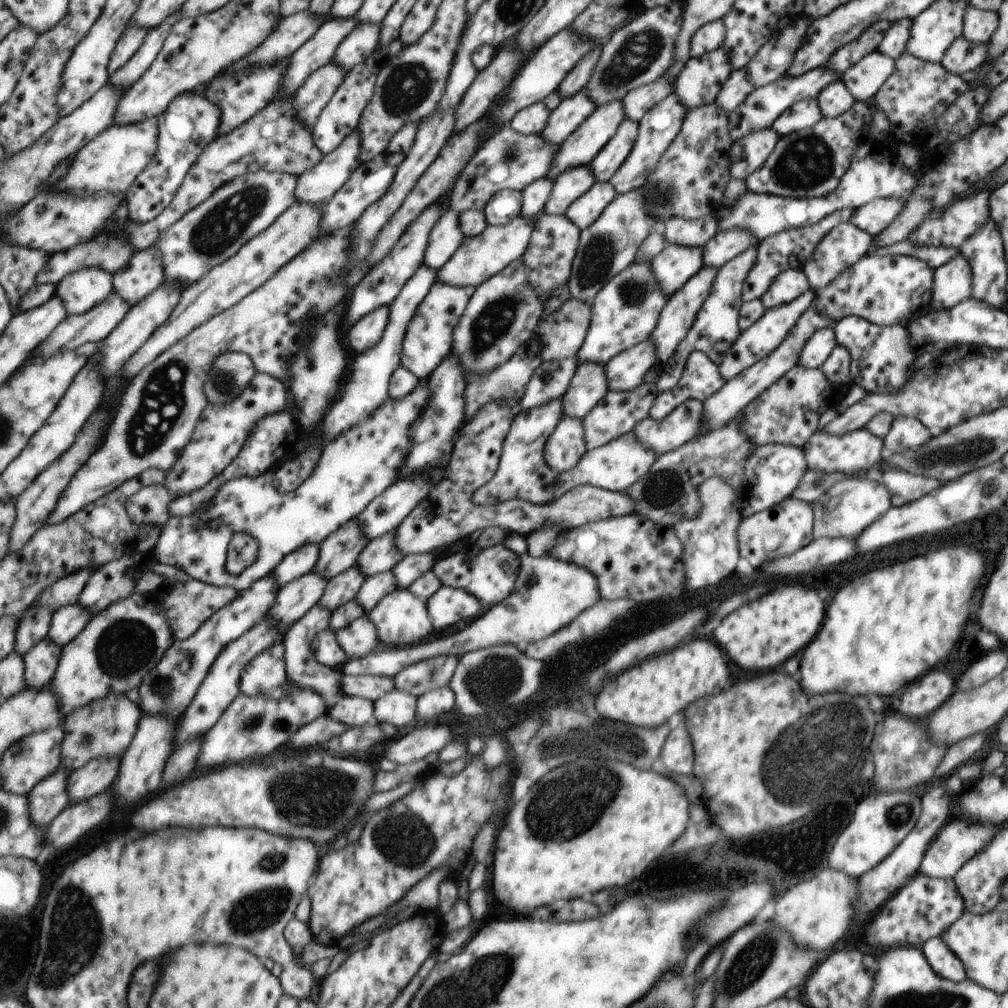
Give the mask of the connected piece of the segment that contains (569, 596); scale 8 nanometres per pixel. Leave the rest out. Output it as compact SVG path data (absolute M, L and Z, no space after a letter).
M512 534L503 540L505 546L520 546L522 568L518 580L511 594L501 603L493 605L483 612L478 619L473 620L463 630L457 630L449 636L438 637L432 635L418 643L409 646L391 647L377 646L373 652L358 659L348 659L341 667L344 674L371 675L391 678L403 668L434 656L465 655L466 652L482 648L497 647L502 644L529 644L535 640L543 640L557 632L559 628L567 626L575 616L581 614L591 604L598 602L598 579L594 573L587 572L586 568L567 561L555 560L555 557L532 557L522 546L523 538Z

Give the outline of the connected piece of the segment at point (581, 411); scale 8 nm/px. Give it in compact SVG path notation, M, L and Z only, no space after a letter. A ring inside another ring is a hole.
M587 362L577 365L565 394L560 397L564 416L582 418L605 396L607 378L603 364Z

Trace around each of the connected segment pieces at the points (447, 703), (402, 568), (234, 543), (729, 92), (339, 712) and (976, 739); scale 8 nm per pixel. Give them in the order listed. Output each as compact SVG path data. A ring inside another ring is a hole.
M449 687L435 688L416 697L414 721L416 724L422 724L438 718L439 714L447 714L451 708L454 708L453 692Z
M429 552L407 554L401 557L401 560L390 570L393 574L393 580L395 580L395 589L408 589L413 580L431 570L435 561L433 554Z
M235 532L227 548L227 570L231 574L241 574L245 568L258 559L258 542L250 534Z
M737 68L725 82L725 86L718 92L714 100L715 106L721 108L723 112L731 112L746 96L753 92L754 86L747 78L747 70Z
M344 695L333 708L330 709L331 718L349 724L353 728L365 727L372 723L372 701L359 696Z
M973 734L963 740L957 740L955 744L952 744L945 750L941 762L935 766L935 772L933 777L947 776L951 774L959 764L969 761L973 754L977 754L977 750L985 744L982 735Z

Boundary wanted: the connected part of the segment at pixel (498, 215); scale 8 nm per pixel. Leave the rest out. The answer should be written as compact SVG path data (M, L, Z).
M500 190L489 198L482 208L483 216L486 217L487 225L503 226L520 214L521 191Z

